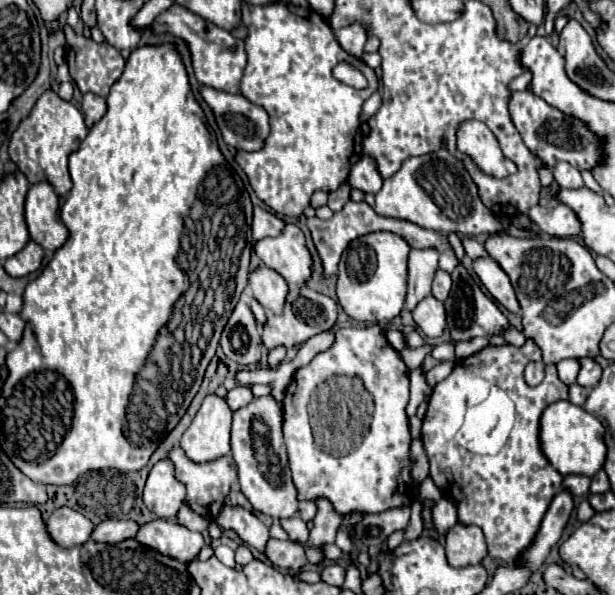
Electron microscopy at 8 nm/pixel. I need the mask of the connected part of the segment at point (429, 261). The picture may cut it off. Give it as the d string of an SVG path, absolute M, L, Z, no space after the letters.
M435 247L425 251L413 249L409 253L409 291L407 291L405 309L411 311L423 297L431 293L431 283L439 269L437 259L439 251Z

